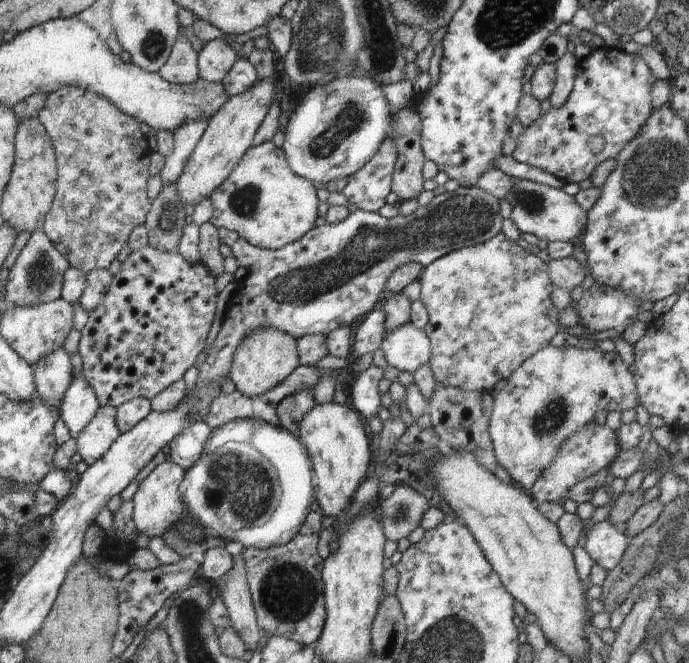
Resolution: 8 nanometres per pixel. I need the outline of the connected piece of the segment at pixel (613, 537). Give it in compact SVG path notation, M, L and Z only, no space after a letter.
M605 521L597 522L582 536L582 546L590 558L611 571L621 560L629 539L617 526Z

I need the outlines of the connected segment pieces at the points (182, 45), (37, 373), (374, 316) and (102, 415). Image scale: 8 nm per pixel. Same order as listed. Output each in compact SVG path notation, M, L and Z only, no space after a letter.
M180 26L172 52L158 72L164 80L177 85L187 85L199 78L198 53L182 35L183 28Z
M64 346L33 367L37 394L59 410L66 389L73 379L72 362Z
M372 309L364 318L364 321L356 328L354 334L354 351L361 356L374 352L381 348L381 342L385 335L384 311Z
M110 405L100 407L77 438L77 452L88 467L100 460L122 433L117 427L116 409Z

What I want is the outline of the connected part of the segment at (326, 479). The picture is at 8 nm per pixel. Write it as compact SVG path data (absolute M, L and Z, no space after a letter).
M334 402L316 405L300 421L299 439L307 448L312 463L312 483L319 511L322 516L340 516L349 508L360 484L369 478L373 466L372 446L360 415L354 409Z

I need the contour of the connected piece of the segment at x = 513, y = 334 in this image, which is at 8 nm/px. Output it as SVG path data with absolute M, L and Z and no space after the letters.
M502 232L485 243L445 254L423 267L418 280L421 284L419 299L429 314L428 324L423 328L431 342L429 365L438 385L490 391L497 382L508 379L527 358L550 345L550 340L558 333L559 311L551 297L555 285L547 264Z

